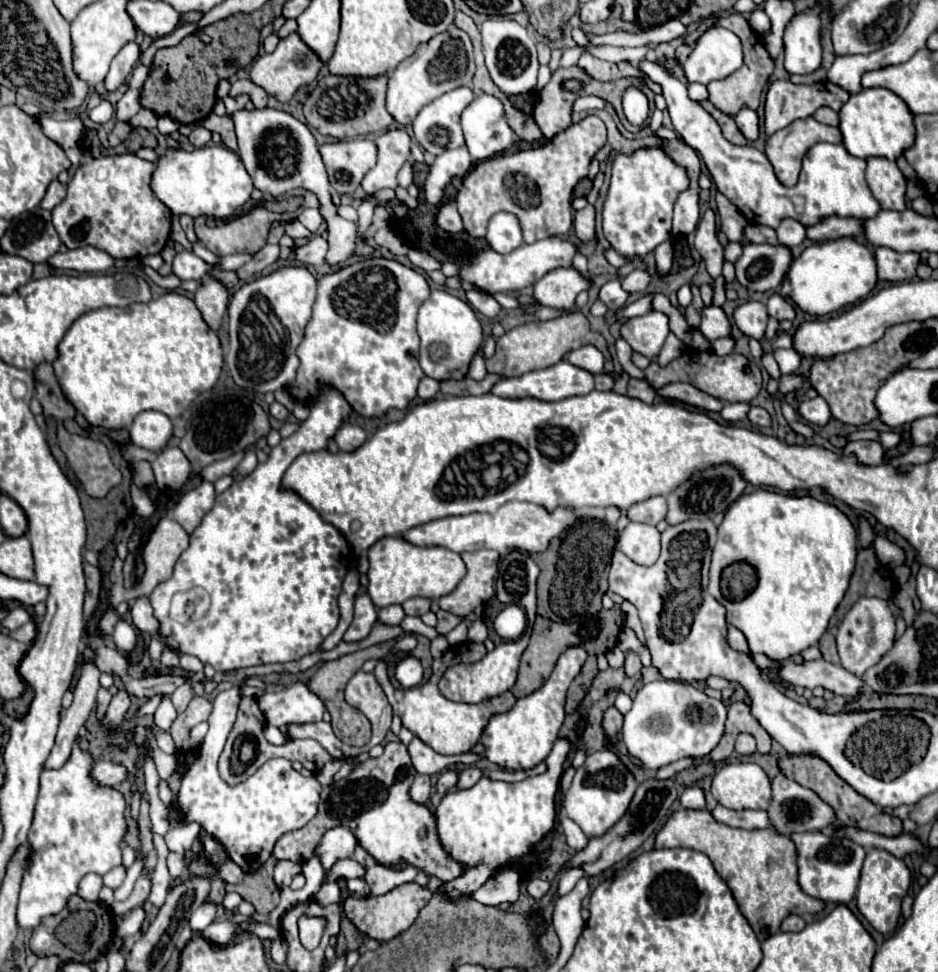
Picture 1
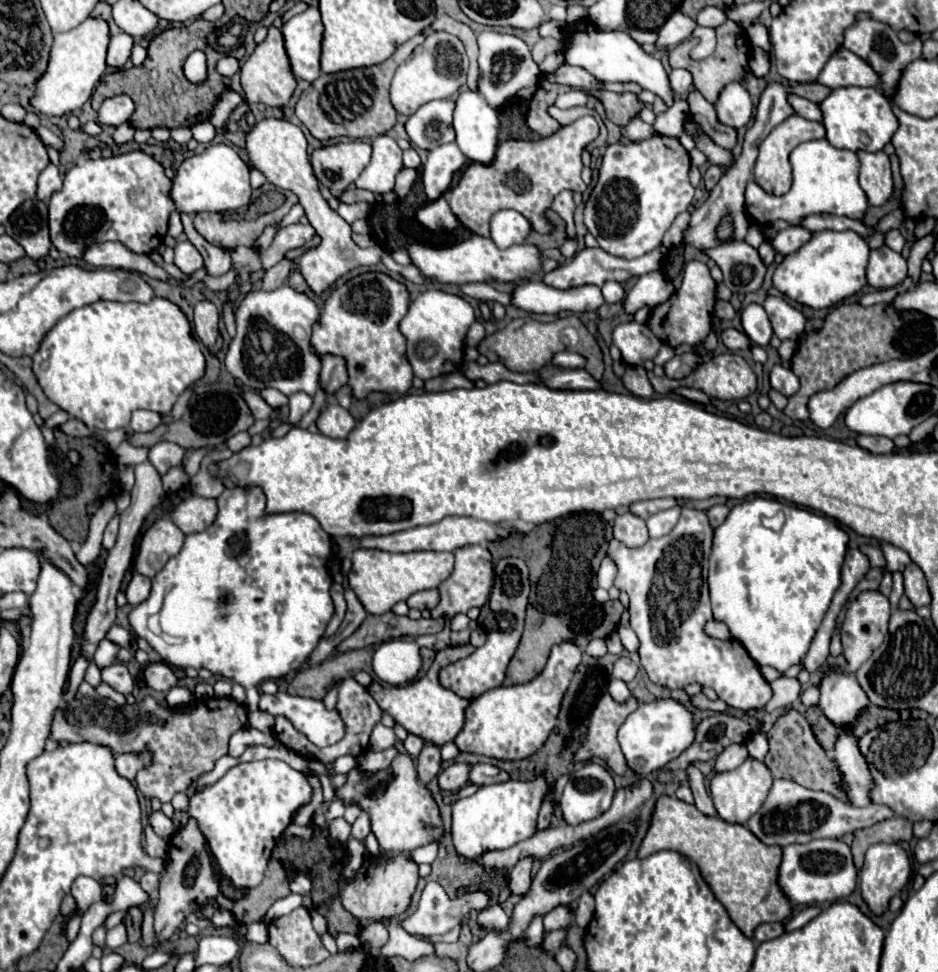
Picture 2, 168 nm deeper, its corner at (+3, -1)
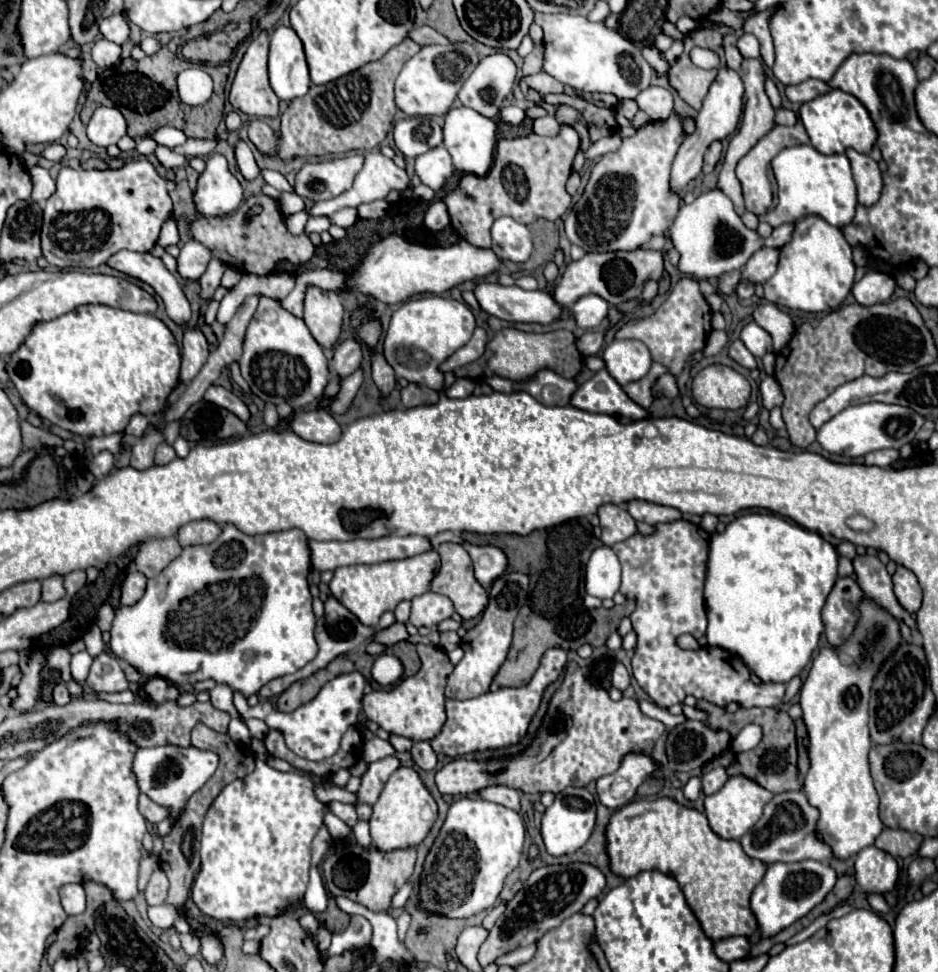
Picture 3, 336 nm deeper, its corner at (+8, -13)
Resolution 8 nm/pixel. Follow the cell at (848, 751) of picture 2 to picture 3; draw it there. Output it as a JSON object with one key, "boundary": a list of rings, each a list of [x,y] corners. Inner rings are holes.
{"boundary":[[[865,596],[859,604],[859,620],[851,636],[841,646],[825,646],[819,650],[799,692],[811,760],[801,792],[807,796],[809,804],[819,810],[817,838],[829,844],[833,856],[839,860],[847,860],[873,844],[883,830],[879,796],[869,772],[871,738],[867,728],[867,706],[873,678],[899,644],[899,620]]]}

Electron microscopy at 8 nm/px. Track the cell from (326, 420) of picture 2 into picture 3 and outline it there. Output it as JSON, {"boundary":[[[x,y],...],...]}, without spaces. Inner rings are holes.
{"boundary":[[[311,410],[311,412],[295,414],[289,426],[303,440],[319,442],[319,444],[331,444],[331,440],[335,440],[335,436],[339,436],[341,432],[335,418],[327,414],[325,410]]]}

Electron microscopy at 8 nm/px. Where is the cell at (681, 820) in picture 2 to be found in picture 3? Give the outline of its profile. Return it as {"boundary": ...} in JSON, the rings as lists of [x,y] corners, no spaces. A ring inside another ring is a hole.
{"boundary":[[[671,798],[635,800],[609,816],[605,830],[609,868],[621,878],[643,870],[659,870],[677,880],[685,900],[711,940],[755,934],[749,894],[763,878],[765,864],[749,858],[737,840],[723,840],[711,832],[707,816]]]}

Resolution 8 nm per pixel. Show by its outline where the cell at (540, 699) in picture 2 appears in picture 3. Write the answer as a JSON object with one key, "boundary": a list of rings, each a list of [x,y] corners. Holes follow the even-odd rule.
{"boundary":[[[549,648],[543,654],[537,672],[533,674],[533,678],[525,686],[499,688],[497,692],[485,692],[485,694],[481,694],[477,698],[471,698],[471,700],[447,698],[445,700],[447,720],[445,720],[441,732],[435,738],[431,738],[433,750],[455,758],[455,756],[461,756],[461,754],[467,754],[467,752],[477,752],[477,750],[487,750],[487,748],[501,748],[501,746],[509,746],[509,744],[519,742],[525,736],[527,726],[529,726],[533,714],[539,708],[543,690],[547,688],[547,684],[551,684],[553,680],[559,678],[565,664],[567,664],[565,650]]]}

